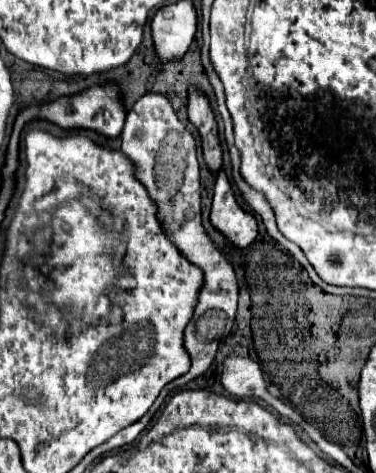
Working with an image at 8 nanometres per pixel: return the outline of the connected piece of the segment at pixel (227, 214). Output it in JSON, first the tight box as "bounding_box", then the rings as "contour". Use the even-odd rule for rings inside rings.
{"bounding_box":[209,171,257,249],"contour":[[[219,171],[215,181],[215,195],[213,195],[209,219],[211,219],[211,225],[237,249],[245,249],[257,237],[255,217],[247,215],[237,205],[233,189],[223,171]]]}

